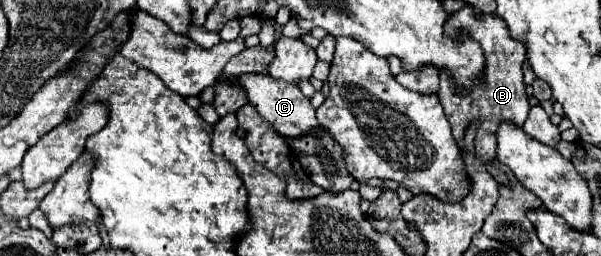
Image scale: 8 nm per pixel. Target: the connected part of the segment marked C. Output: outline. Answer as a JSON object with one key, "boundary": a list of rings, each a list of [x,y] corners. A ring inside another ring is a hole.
{"boundary":[[[243,74],[239,78],[231,78],[231,82],[239,82],[249,96],[249,104],[253,104],[257,108],[257,112],[281,134],[281,136],[291,136],[291,138],[299,138],[303,134],[309,134],[311,130],[319,128],[319,120],[315,116],[315,110],[309,102],[309,98],[305,98],[301,94],[301,90],[289,82],[281,82],[281,80],[273,80],[271,76],[265,74]]]}

